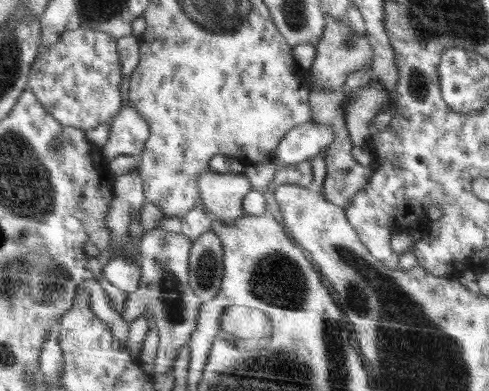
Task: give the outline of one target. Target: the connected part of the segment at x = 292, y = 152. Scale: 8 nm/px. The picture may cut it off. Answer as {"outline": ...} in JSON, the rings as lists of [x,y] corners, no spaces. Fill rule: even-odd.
{"outline":[[[313,121],[295,126],[285,134],[275,150],[273,162],[278,168],[298,164],[328,148],[334,140],[334,129],[330,125]]]}

